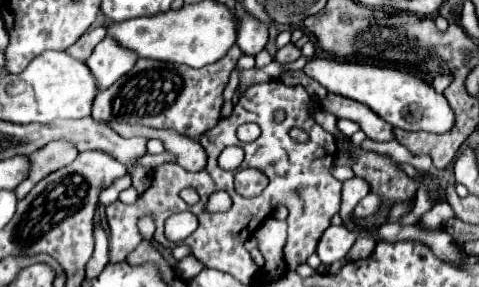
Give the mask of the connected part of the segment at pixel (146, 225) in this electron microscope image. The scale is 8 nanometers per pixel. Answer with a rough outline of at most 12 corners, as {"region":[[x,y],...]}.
{"region":[[142,217],[138,229],[144,239],[152,239],[155,224],[152,217]]}

